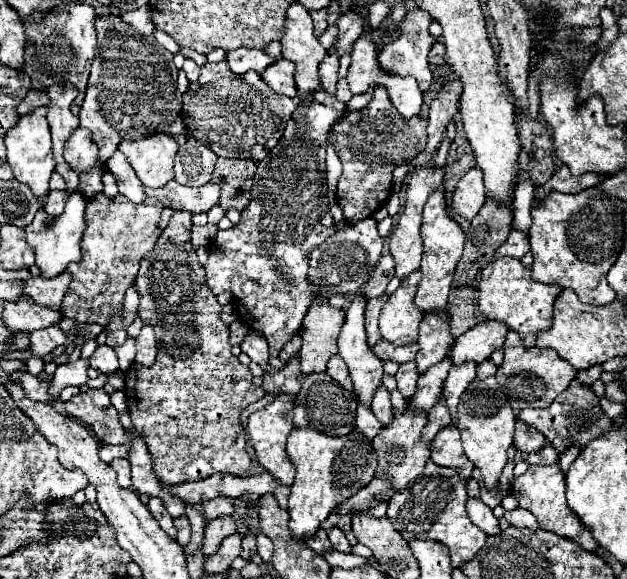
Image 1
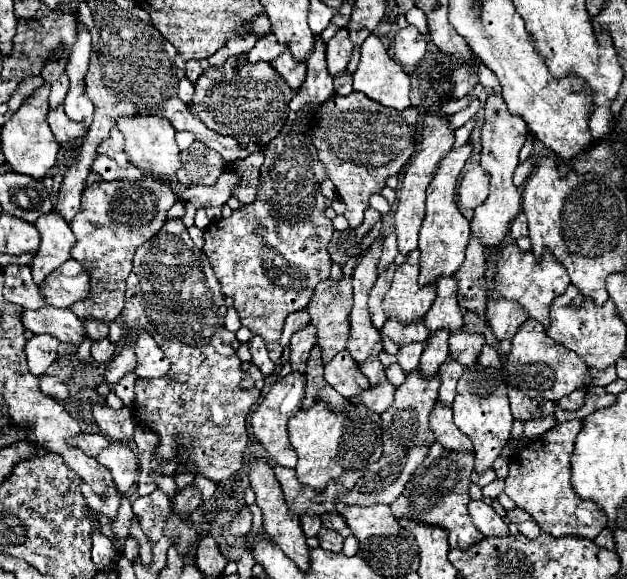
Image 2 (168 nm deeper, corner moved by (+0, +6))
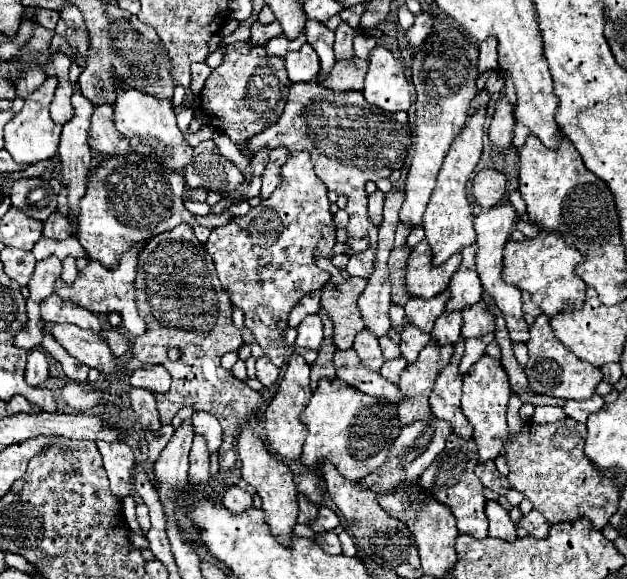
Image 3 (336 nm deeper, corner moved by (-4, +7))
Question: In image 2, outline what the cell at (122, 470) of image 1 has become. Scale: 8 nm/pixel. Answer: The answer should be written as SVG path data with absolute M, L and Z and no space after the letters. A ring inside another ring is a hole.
M113 441L95 459L105 469L111 471L111 477L113 477L113 483L115 483L117 491L121 495L125 495L131 489L131 485L135 483L137 473L139 473L139 459L133 453L133 449L129 445L119 445L119 441Z

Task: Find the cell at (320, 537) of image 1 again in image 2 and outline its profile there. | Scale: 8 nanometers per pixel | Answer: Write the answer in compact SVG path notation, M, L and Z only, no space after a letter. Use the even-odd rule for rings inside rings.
M303 515L301 525L303 525L303 533L307 537L315 537L321 529L321 517L319 515Z

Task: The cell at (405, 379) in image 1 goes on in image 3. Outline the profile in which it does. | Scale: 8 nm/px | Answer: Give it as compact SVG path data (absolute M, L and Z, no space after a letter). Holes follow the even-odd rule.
M405 322L405 328L401 332L401 356L407 360L407 364L413 364L417 360L417 354L421 352L423 346L427 346L431 340L431 334L419 332L417 328L411 328L411 324Z

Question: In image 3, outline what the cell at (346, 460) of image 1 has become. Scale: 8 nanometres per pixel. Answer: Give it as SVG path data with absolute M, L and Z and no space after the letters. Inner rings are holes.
M319 380L319 386L313 392L307 408L301 412L301 422L307 428L307 438L305 438L303 454L301 454L303 464L319 470L319 464L323 460L329 460L351 482L359 482L361 478L375 472L385 462L389 446L401 432L401 426L397 420L397 408L391 402L385 402L385 400L379 400L379 398L373 398L367 394L359 394L355 388L351 388L347 384L339 384L337 380L333 380L333 382Z

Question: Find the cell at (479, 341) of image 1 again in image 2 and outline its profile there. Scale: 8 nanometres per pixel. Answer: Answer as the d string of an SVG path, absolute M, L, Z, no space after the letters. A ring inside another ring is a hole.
M499 297L487 305L487 325L499 341L511 339L527 319L529 317L515 305L515 301L503 301L503 297Z

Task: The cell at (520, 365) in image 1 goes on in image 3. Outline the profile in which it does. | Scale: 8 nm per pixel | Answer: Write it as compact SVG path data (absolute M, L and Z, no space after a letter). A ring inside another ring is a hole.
M537 316L535 324L529 328L531 336L527 340L529 348L529 362L525 366L525 374L529 378L529 386L535 394L547 394L547 396L557 396L565 400L585 400L591 394L595 394L597 384L603 380L603 374L599 368L591 366L589 362L579 360L573 356L551 332L549 318L547 316Z

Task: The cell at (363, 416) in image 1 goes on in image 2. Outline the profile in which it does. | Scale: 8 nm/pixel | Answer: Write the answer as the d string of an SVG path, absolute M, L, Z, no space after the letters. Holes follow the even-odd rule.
M385 379L379 385L371 387L367 393L353 397L353 401L363 401L363 405L369 407L371 411L383 413L393 403L393 393L395 393L395 385L391 385L391 381Z

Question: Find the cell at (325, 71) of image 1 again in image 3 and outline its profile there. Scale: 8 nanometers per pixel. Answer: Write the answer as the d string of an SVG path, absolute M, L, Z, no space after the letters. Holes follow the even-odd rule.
M341 22L335 30L335 56L337 60L351 60L353 54L353 38L357 36L357 30L351 28L347 22Z

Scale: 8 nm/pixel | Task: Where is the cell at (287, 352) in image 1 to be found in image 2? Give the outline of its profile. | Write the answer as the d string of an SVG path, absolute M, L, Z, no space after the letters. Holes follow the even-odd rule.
M305 309L291 313L291 315L285 319L285 327L283 327L283 335L281 335L281 345L287 347L291 335L293 335L295 331L299 331L299 327L303 329L307 323L309 323L309 317L307 317L307 311L305 311Z

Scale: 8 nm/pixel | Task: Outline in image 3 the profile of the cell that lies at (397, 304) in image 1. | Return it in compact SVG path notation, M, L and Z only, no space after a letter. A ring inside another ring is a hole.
M421 240L409 254L407 266L405 266L405 290L409 298L421 298L429 300L437 294L441 294L453 272L459 268L461 256L451 256L447 264L441 264L439 268L431 268L431 248L427 240Z

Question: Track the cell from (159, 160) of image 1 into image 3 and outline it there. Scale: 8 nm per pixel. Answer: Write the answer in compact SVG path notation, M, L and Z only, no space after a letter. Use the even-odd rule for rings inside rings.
M123 88L119 90L113 110L115 110L115 126L123 136L127 136L133 152L145 158L153 158L161 162L165 168L175 172L183 172L183 168L191 162L193 148L183 142L183 132L177 126L171 100L157 100L141 90Z

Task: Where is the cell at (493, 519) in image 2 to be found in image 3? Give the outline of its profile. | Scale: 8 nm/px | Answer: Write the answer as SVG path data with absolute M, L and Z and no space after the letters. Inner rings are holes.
M489 500L485 506L485 514L489 520L489 536L493 538L503 538L507 542L517 538L513 520L509 518L509 512L495 500Z

